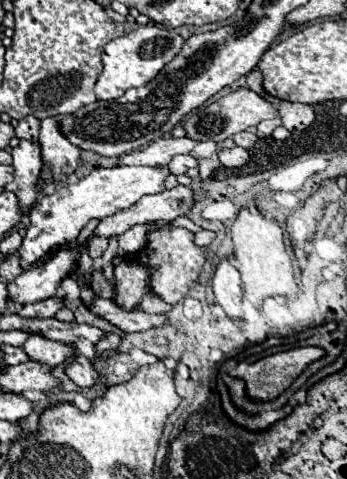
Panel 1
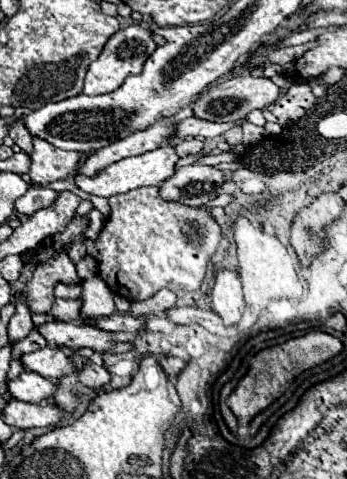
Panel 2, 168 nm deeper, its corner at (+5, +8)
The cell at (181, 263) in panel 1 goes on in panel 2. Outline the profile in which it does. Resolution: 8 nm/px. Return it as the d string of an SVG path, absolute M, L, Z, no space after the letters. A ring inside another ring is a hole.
M142 186L126 194L110 196L110 214L104 220L100 236L96 240L84 236L78 238L82 244L86 244L86 254L98 262L98 276L108 284L114 294L130 302L146 300L154 296L160 288L168 288L176 294L198 290L208 270L208 262L214 256L222 238L220 224L210 216L210 210L202 206L186 206L182 202L164 200L158 190L158 186Z

